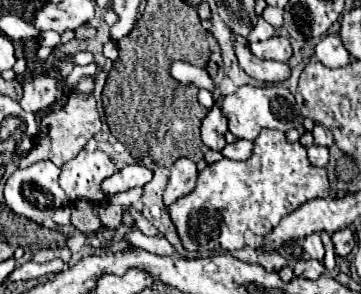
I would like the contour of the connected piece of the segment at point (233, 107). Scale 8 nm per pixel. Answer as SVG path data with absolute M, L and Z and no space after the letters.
M244 85L234 95L224 97L222 111L228 117L230 133L234 133L238 139L248 139L248 141L254 141L260 135L260 131L266 127L288 131L288 129L298 129L304 121L304 117L300 115L300 109L296 109L294 95L282 85L270 85L270 87Z

